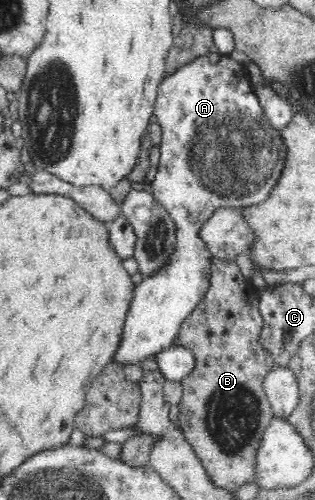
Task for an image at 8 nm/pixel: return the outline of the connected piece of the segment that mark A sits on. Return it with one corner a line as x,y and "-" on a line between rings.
229,55
215,59
199,57
165,77
158,88
153,114
157,118
157,124
161,126
162,138
157,174
151,184
149,196
157,199
175,221
177,244
170,261
152,277
143,276
143,282
135,288
123,322
119,346
113,354
113,362
119,367
121,364
140,364
149,356
172,345
178,334
179,324
195,310
195,306
208,292
209,258
212,254
207,251
205,243
199,240
199,230
219,206
238,210
241,206
251,206
267,200
280,178
286,154
279,131
271,128
264,120
248,71

